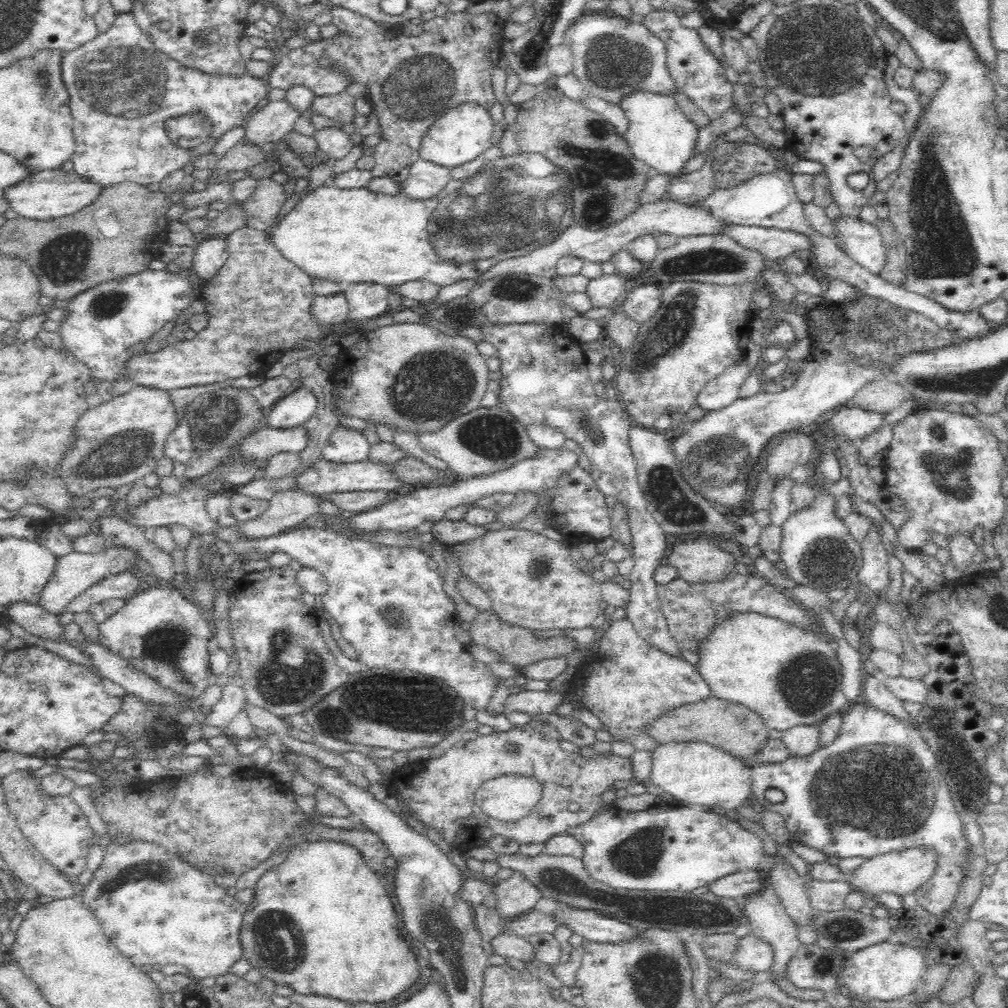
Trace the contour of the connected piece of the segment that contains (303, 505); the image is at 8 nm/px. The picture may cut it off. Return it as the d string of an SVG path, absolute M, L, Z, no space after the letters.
M296 489L276 492L270 503L269 512L254 520L236 522L232 529L239 540L264 540L278 536L301 526L304 520L319 512L316 498Z

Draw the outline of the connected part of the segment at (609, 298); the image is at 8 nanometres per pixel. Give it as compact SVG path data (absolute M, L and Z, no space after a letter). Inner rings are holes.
M603 273L598 278L591 279L585 288L591 308L611 307L620 301L629 287L627 280L616 274Z

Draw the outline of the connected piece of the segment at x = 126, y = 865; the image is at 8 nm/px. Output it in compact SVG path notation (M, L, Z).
M114 842L108 846L105 850L104 860L94 872L94 876L91 882L86 886L82 887L82 898L83 904L92 912L92 915L98 918L98 923L100 924L100 929L104 930L106 936L112 938L112 942L118 947L120 954L128 959L128 962L132 962L134 966L140 968L145 964L152 964L155 967L161 967L169 963L180 964L188 970L188 974L193 976L196 981L208 978L209 976L214 976L216 978L224 976L230 972L230 968L243 958L244 947L242 947L242 937L240 937L240 932L243 926L243 921L248 911L249 905L242 904L238 898L230 895L227 890L222 886L219 886L212 877L200 873L196 869L186 866L184 862L178 862L176 858L170 858L168 854L162 852L158 847L154 845L148 845L148 843L133 843L129 846L117 846Z

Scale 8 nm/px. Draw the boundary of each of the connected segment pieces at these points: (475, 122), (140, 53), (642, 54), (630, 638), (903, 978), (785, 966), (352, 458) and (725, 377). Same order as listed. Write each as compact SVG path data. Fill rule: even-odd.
M474 101L461 102L454 108L450 108L442 118L438 118L430 126L424 140L422 140L420 157L442 163L443 166L449 168L460 166L459 164L476 158L492 146L492 136L494 136L495 129L490 109L486 109L482 103Z
M132 12L117 15L113 26L107 32L101 33L97 38L88 42L88 44L78 47L76 50L72 50L72 52L68 51L66 58L64 58L64 64L62 64L64 81L66 81L68 92L70 93L70 108L72 109L72 115L74 115L73 129L76 144L71 159L74 163L74 172L86 178L96 179L103 185L110 186L118 182L132 181L136 182L136 184L146 186L147 184L152 184L152 182L164 180L169 174L181 170L186 164L194 162L200 155L211 151L218 144L218 140L231 128L244 126L250 114L266 101L270 86L266 77L256 78L256 76L252 76L247 70L246 72L242 72L242 74L212 73L212 71L202 70L200 67L186 66L184 63L178 61L178 59L174 59L158 49L154 44L154 40L149 40L136 25ZM180 116L200 116L201 118L205 118L205 121L209 121L208 141L204 141L194 147L184 147L178 145L178 143L174 143L170 139L168 131L166 131L166 124L170 118L178 118Z
M585 12L564 32L564 44L573 52L574 66L572 73L580 79L586 91L617 103L630 91L646 90L670 94L676 90L665 65L665 44L653 36L644 24L630 22L627 18L600 15L597 12Z
M627 617L616 620L606 629L605 635L599 642L597 653L598 657L591 663L592 672L587 677L583 690L578 689L576 696L584 702L586 709L596 715L603 724L608 724L610 728L608 731L613 742L625 741L622 740L624 735L640 733L641 726L662 711L714 697L710 683L702 677L697 668L686 660L680 661L680 659L670 657L655 646L644 642L637 635L636 629Z
M888 938L846 953L842 970L839 972L840 984L846 985L862 1000L882 1000L876 1004L883 1004L885 1001L906 998L916 991L926 967L924 953L918 946L906 942L892 942Z
M769 886L766 893L760 897L753 897L745 906L747 916L749 917L749 928L751 932L762 940L765 940L772 949L772 958L769 970L772 973L772 980L780 985L790 984L792 988L800 988L793 984L793 976L790 973L790 962L800 950L802 941L798 938L798 930L794 927L793 919L788 915L785 905L778 898L772 886Z
M339 426L322 448L322 458L336 464L358 462L368 458L370 449L363 432Z
M740 364L734 369L726 370L721 376L714 378L709 384L706 384L702 390L696 394L693 408L700 408L708 413L714 410L720 410L728 406L739 398L740 386L749 374L747 368Z

